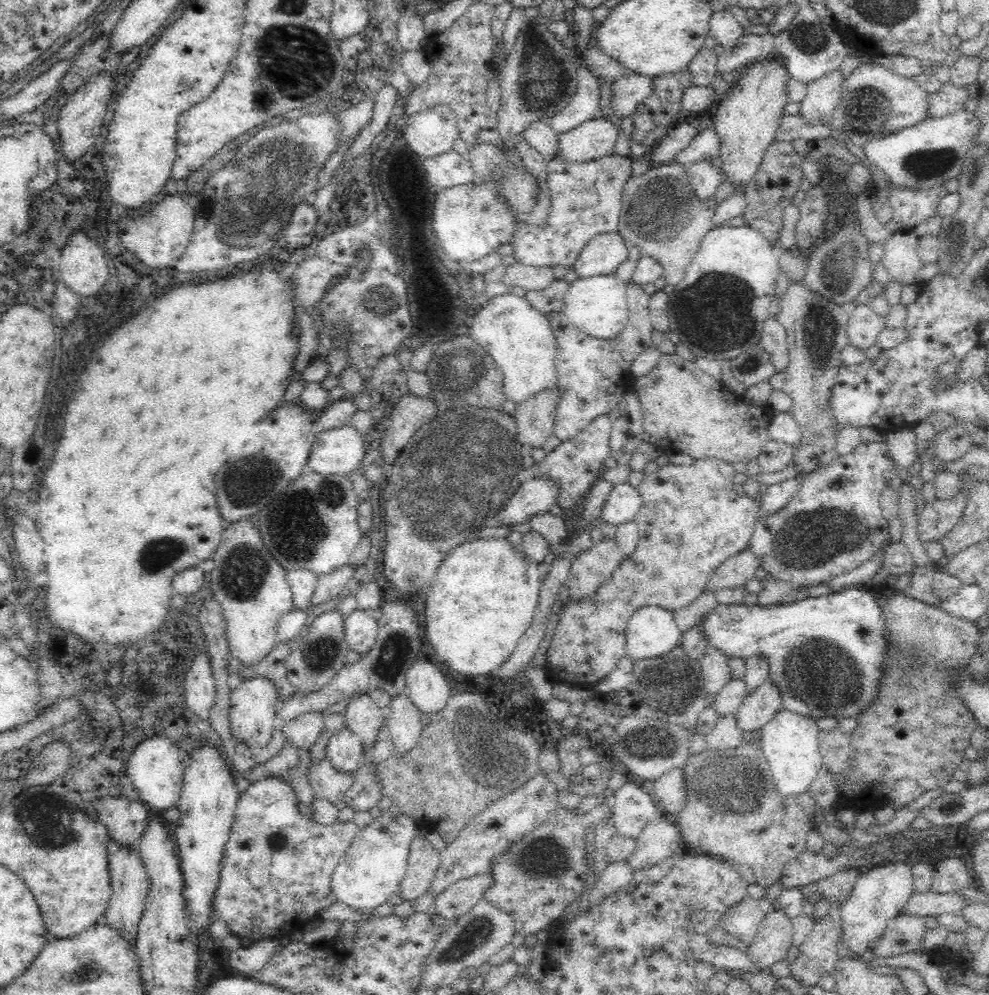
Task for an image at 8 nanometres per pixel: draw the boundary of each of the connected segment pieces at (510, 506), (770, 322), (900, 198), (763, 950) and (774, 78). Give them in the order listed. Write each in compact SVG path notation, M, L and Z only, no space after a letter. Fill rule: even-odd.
M534 477L524 481L512 496L504 508L497 512L493 522L495 525L516 526L528 522L532 516L548 512L551 506L556 504L559 486L547 478Z
M768 316L764 321L759 345L769 354L775 372L781 372L789 363L786 329L777 321L777 317Z
M889 184L887 202L893 220L902 230L911 230L923 220L937 215L938 204L946 194L944 185L928 190L905 190Z
M773 909L761 920L754 940L743 947L756 968L769 969L775 962L782 961L792 946L793 922L781 909Z
M770 57L766 60L747 63L740 71L739 77L732 84L730 90L721 97L719 108L714 106L707 113L707 123L711 124L721 139L721 148L718 156L722 159L720 171L724 171L727 180L732 185L738 187L741 183L746 186L758 172L760 164L763 162L764 153L775 141L776 132L779 130L782 118L785 116L785 106L789 100L786 94L786 82L789 74L778 58Z

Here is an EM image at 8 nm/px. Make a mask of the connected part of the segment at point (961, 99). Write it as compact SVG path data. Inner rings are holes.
M947 82L936 92L930 93L927 116L929 118L942 118L942 116L952 114L956 110L965 109L964 104L968 99L967 87L957 87Z

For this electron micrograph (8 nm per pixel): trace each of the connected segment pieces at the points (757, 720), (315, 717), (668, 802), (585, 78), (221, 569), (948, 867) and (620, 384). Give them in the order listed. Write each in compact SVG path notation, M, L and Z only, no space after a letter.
M767 677L740 704L734 714L742 731L761 731L761 729L782 710L782 695L776 683Z
M322 711L307 712L288 722L279 723L279 726L286 742L292 742L293 746L308 749L315 744L320 733L326 730L324 721Z
M673 768L647 785L662 814L672 818L684 806L687 797L685 774L682 768Z
M580 61L577 77L577 89L568 106L546 121L557 134L569 132L581 126L583 122L601 116L600 78L594 76Z
M248 518L234 521L221 532L219 545L211 558L214 567L211 570L210 585L212 597L220 604L224 611L224 624L226 626L226 641L230 647L231 657L238 658L241 666L251 667L259 664L276 646L276 626L278 622L293 608L293 593L286 581L287 570L274 559L274 555L264 546L258 528L254 528Z
M947 857L934 866L931 891L937 893L952 893L970 886L968 868L957 857Z
M630 282L627 286L627 325L618 336L608 340L588 336L579 331L561 312L547 314L556 337L556 386L562 391L553 426L553 434L560 440L573 439L596 416L616 409L624 393L631 389L631 364L638 354L653 346L652 334L655 328L649 315L650 298L642 289L642 285Z

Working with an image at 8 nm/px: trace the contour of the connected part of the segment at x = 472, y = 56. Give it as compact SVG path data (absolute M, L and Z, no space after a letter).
M484 2L473 3L443 32L439 31L436 40L436 52L431 61L428 80L418 88L410 89L406 97L406 114L415 115L438 104L446 104L457 117L459 138L470 146L492 144L503 148L504 141L498 131L498 116L487 104L487 80L492 70L492 48L494 42L491 33L492 15Z

